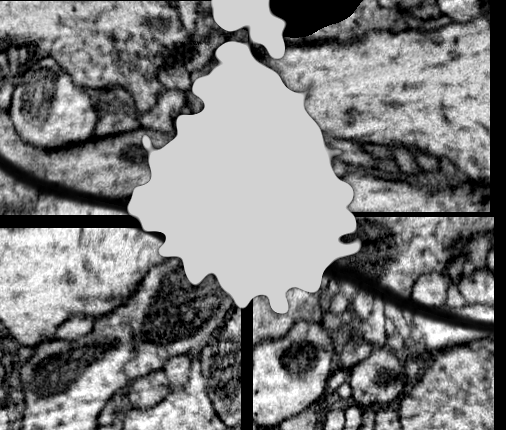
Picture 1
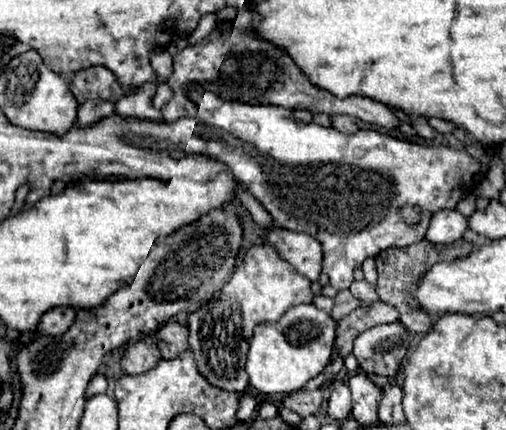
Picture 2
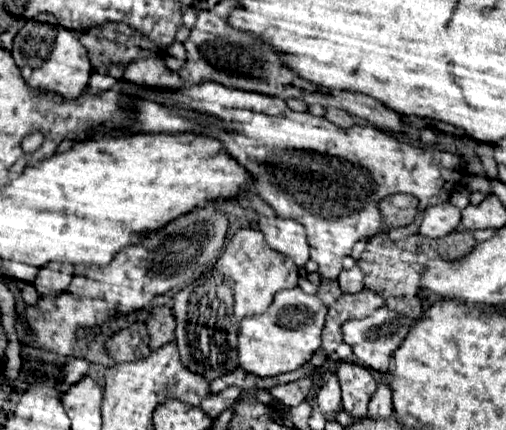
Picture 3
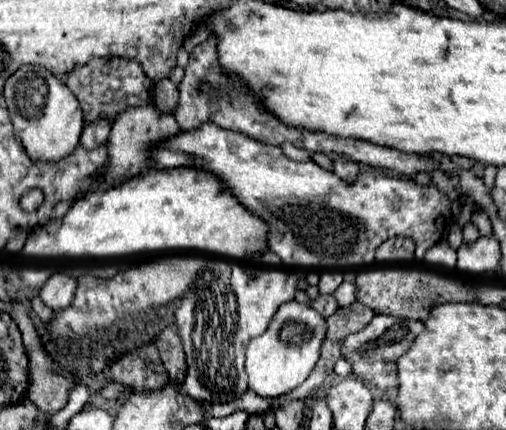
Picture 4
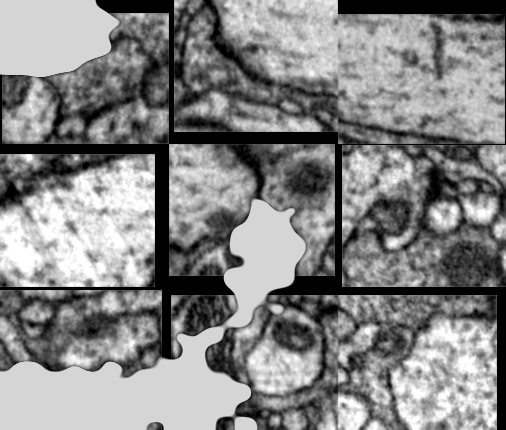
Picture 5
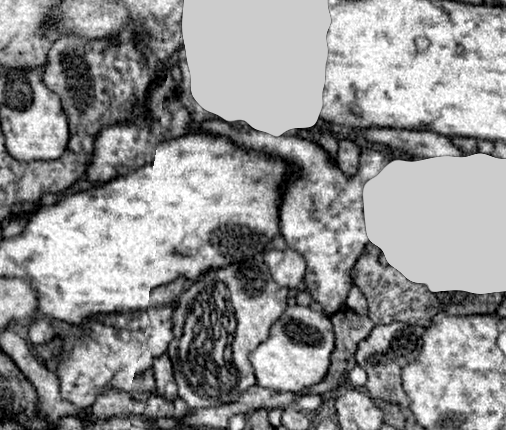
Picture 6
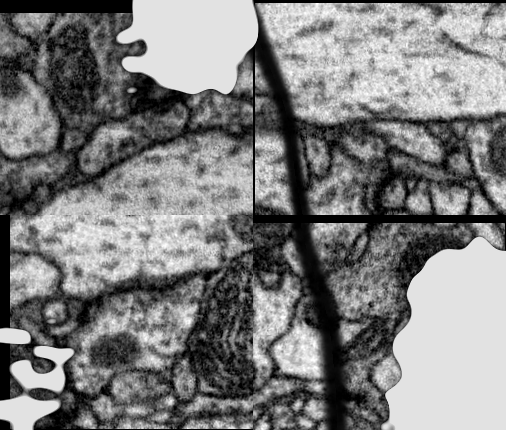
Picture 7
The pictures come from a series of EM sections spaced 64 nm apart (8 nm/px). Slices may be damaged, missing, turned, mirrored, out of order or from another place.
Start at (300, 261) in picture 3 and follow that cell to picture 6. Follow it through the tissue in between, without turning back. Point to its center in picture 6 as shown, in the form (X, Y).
(288, 268)

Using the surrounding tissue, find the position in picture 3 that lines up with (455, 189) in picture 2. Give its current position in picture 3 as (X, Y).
(450, 186)

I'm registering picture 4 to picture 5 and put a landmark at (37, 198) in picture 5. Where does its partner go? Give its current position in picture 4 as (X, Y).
(71, 227)

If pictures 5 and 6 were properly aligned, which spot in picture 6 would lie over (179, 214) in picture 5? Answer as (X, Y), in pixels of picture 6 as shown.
(189, 228)

